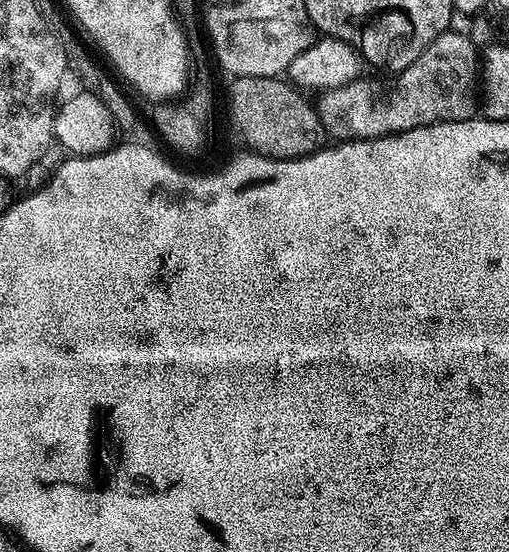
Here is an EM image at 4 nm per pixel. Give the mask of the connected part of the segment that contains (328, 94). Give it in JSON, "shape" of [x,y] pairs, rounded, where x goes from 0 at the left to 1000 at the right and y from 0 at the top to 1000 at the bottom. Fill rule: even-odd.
{"shape":[[[878,58],[857,65],[841,87],[802,123],[780,129],[768,149],[749,149],[743,141],[707,138],[676,159],[635,163],[623,179],[625,207],[642,245],[664,254],[697,250],[752,250],[764,243],[802,239],[809,232],[847,228],[859,221],[910,221],[933,212],[943,199],[943,91],[931,83],[919,62]]]}

